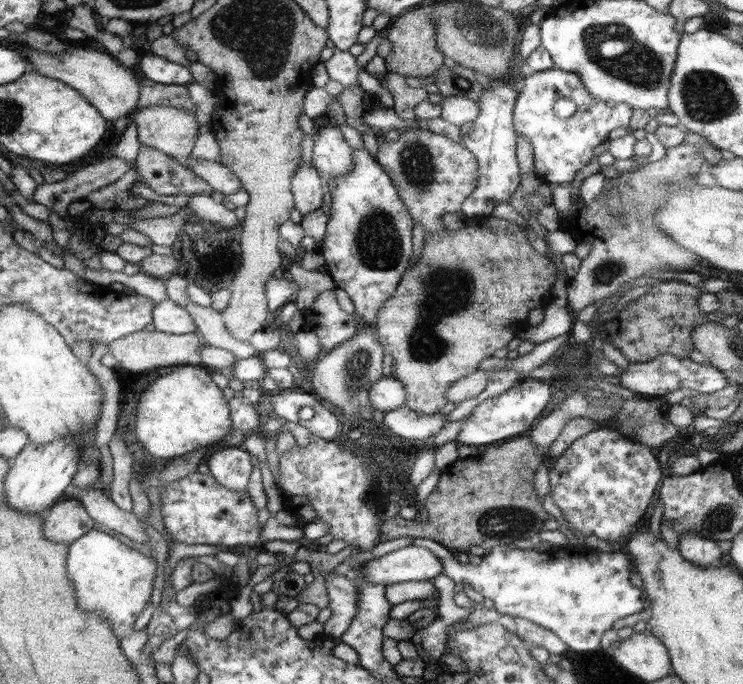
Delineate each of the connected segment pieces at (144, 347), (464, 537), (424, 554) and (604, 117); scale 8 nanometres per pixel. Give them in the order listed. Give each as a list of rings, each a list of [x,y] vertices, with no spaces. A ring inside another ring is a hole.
[[[144,329],[140,332],[134,332],[132,335],[124,336],[123,339],[113,340],[108,345],[108,353],[118,360],[118,367],[126,368],[130,372],[144,372],[144,370],[158,368],[162,364],[200,366],[198,352],[200,352],[200,348],[206,345],[206,339],[197,332],[170,334],[160,330],[147,331]]]
[[[515,437],[509,441],[492,445],[471,459],[457,460],[453,465],[441,470],[438,484],[424,500],[428,518],[422,521],[402,522],[400,516],[398,518],[394,516],[394,518],[384,521],[380,528],[380,542],[402,536],[430,538],[457,553],[469,552],[472,546],[481,546],[489,551],[500,545],[512,544],[515,540],[530,539],[537,542],[540,532],[544,531],[546,520],[549,520],[549,508],[544,508],[540,499],[540,488],[536,488],[536,470],[540,468],[540,464],[544,464],[547,456],[548,452],[544,454],[531,438]]]
[[[408,545],[370,560],[360,575],[374,584],[398,584],[418,580],[432,581],[443,574],[442,561],[422,546]]]
[[[550,69],[543,71],[534,71],[531,76],[522,77],[522,86],[520,90],[520,100],[516,99],[516,108],[514,108],[514,130],[518,134],[528,138],[534,161],[536,174],[542,179],[542,182],[556,184],[556,186],[568,186],[574,182],[576,174],[583,170],[590,158],[594,156],[594,148],[600,146],[604,140],[608,140],[608,134],[616,128],[628,128],[630,118],[632,118],[632,108],[626,103],[602,102],[596,100],[587,88],[584,88],[583,81],[573,72],[564,72],[564,69]],[[558,98],[569,98],[576,104],[575,113],[569,118],[560,118],[554,113],[554,104]]]

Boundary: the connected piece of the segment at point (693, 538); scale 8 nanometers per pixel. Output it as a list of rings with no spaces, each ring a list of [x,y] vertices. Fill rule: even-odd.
[[[692,530],[679,537],[679,548],[684,560],[704,568],[719,563],[723,553],[716,540],[706,539],[700,534],[694,534]]]

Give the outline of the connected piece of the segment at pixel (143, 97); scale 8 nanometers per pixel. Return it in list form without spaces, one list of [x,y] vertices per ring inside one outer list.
[[[144,80],[140,87],[138,109],[148,106],[174,106],[196,114],[198,105],[193,101],[189,90],[183,84],[160,84]]]

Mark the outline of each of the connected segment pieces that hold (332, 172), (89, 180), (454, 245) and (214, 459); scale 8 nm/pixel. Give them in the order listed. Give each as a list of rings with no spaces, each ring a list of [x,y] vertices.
[[[323,125],[313,136],[312,165],[318,169],[320,177],[330,181],[334,177],[346,175],[354,169],[352,148],[344,139],[337,125]]]
[[[111,156],[69,173],[60,182],[38,184],[34,196],[29,200],[46,205],[60,217],[66,217],[69,216],[68,205],[71,202],[86,199],[91,192],[114,184],[130,168],[132,165],[129,162],[118,156]]]
[[[492,220],[489,224],[470,224],[466,228],[452,232],[446,230],[442,235],[433,235],[430,239],[426,239],[422,256],[418,260],[416,266],[408,268],[406,274],[402,278],[399,287],[396,288],[394,296],[380,308],[380,312],[376,313],[376,327],[380,344],[387,354],[392,354],[394,364],[394,374],[396,379],[404,384],[406,390],[406,408],[418,412],[418,414],[437,414],[440,409],[448,402],[448,390],[451,390],[452,383],[462,378],[472,375],[478,371],[478,365],[487,358],[492,358],[496,350],[504,348],[511,342],[514,334],[514,324],[524,324],[530,310],[534,308],[533,303],[539,304],[550,300],[552,286],[557,282],[557,268],[548,256],[541,256],[534,250],[534,246],[530,244],[526,238],[526,230],[519,228],[518,225],[508,222],[508,220]]]
[[[243,447],[220,448],[208,457],[210,474],[224,487],[234,491],[246,491],[252,469],[256,462],[254,456]]]

